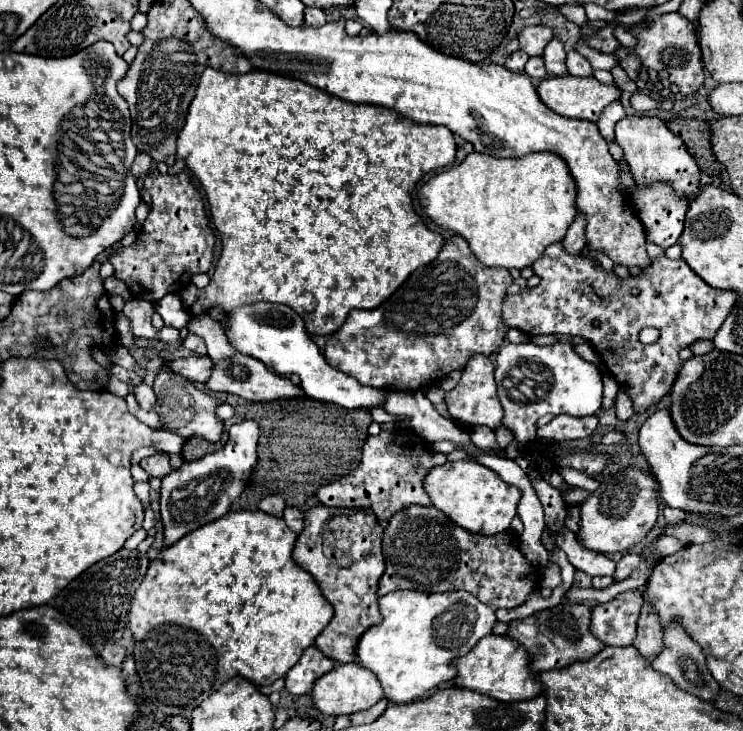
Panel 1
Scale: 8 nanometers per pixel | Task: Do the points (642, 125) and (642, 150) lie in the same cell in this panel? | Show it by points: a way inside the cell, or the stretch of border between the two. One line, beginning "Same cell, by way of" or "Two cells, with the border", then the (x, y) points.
Same cell, by way of (640, 138)

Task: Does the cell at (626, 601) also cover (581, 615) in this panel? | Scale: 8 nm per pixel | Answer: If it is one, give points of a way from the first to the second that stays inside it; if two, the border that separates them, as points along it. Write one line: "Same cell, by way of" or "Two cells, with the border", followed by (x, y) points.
Two cells, with the border (592, 609), (591, 632), (593, 636), (596, 636), (603, 644), (606, 644), (606, 647)

